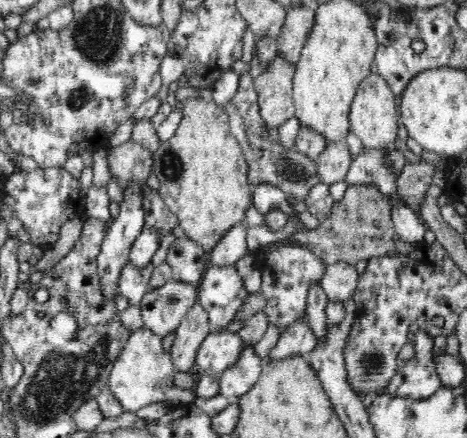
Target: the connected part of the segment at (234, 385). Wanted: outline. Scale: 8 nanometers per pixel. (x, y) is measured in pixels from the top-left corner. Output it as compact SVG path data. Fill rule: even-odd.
M245 344L239 359L218 375L220 393L231 401L235 401L245 391L250 390L250 387L260 376L262 361L260 356L256 354L254 344Z

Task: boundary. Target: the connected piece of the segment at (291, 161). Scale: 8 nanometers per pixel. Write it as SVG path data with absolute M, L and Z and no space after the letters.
M249 73L240 76L240 87L234 97L225 105L231 123L232 135L241 145L248 165L248 184L253 188L258 184L273 184L277 186L287 198L293 198L297 212L306 209L306 196L312 186L320 184L316 159L304 155L294 146L289 150L282 142L278 142L277 129L266 124L260 116L257 94L254 89L254 79Z

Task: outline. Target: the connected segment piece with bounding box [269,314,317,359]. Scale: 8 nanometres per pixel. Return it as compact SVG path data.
M304 314L296 322L285 327L284 332L279 334L279 339L269 354L276 359L306 354L317 345L314 334L315 331L310 325L310 318Z

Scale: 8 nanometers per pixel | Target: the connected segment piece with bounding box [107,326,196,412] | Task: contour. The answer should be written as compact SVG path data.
M145 326L134 330L128 337L124 348L116 357L116 362L110 371L107 387L121 402L123 409L128 412L136 412L144 406L167 400L175 407L179 404L191 403L194 405L196 394L191 390L174 388L175 370L170 354L162 347L162 337L154 334Z

